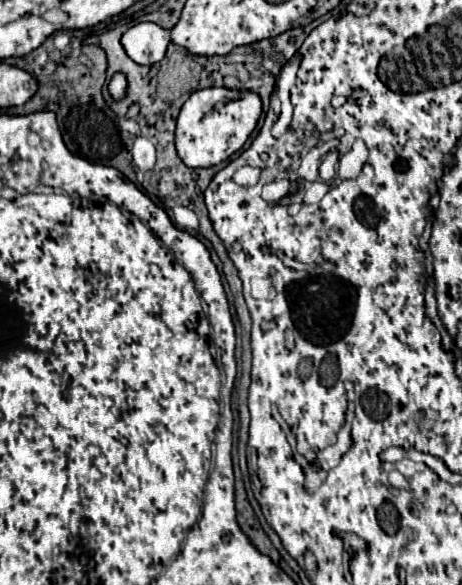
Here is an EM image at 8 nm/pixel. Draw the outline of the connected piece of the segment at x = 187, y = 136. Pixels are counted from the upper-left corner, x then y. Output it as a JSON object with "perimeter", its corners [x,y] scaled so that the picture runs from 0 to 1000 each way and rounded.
{"perimeter":[[[496,150],[426,154],[405,168],[383,202],[379,222],[383,263],[409,287],[452,287],[478,280],[535,243],[535,236],[556,215],[561,198],[565,171],[552,157]]]}

